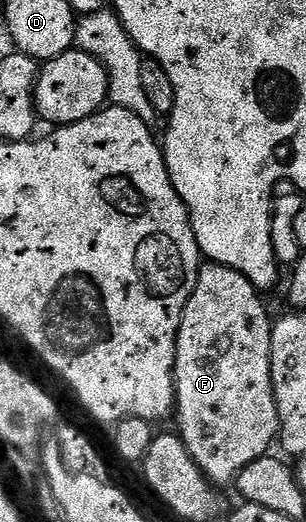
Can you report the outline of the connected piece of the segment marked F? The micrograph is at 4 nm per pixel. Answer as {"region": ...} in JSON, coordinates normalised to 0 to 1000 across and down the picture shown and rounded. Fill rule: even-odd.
{"region":[[[673,506],[650,515],[647,542],[595,600],[595,619],[582,630],[582,657],[575,659],[575,690],[569,692],[569,766],[575,772],[575,803],[582,801],[575,824],[595,841],[595,849],[614,858],[634,887],[703,927],[761,925],[791,898],[810,889],[824,889],[824,881],[873,875],[886,868],[882,852],[892,847],[899,852],[908,839],[908,784],[889,743],[889,697],[882,695],[889,682],[889,651],[882,649],[889,607],[882,609],[879,598],[869,596],[856,571],[859,565],[850,557],[784,521],[771,521],[742,510]]]}

